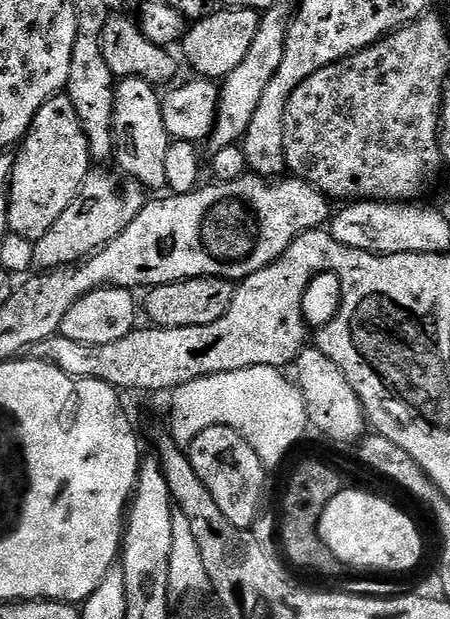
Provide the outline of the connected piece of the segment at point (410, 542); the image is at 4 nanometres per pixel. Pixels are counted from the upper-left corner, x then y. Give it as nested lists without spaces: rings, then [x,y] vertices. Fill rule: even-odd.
[[[341,489],[320,513],[320,539],[330,548],[337,563],[365,566],[368,570],[412,570],[424,554],[420,530],[408,514],[391,506],[384,498],[375,498],[364,490]]]

